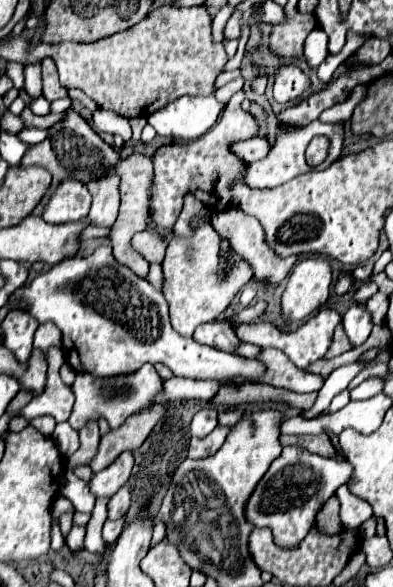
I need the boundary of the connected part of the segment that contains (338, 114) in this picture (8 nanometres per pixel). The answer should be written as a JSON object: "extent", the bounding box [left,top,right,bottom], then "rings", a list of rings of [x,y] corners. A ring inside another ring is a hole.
{"extent":[320,84,366,124],"rings":[[[366,84],[362,88],[356,88],[356,92],[352,92],[348,102],[328,108],[328,112],[324,112],[320,116],[320,120],[326,122],[326,124],[346,124],[350,120],[350,116],[352,116],[352,110],[356,108],[356,100],[362,100],[364,92],[366,92]]]}

